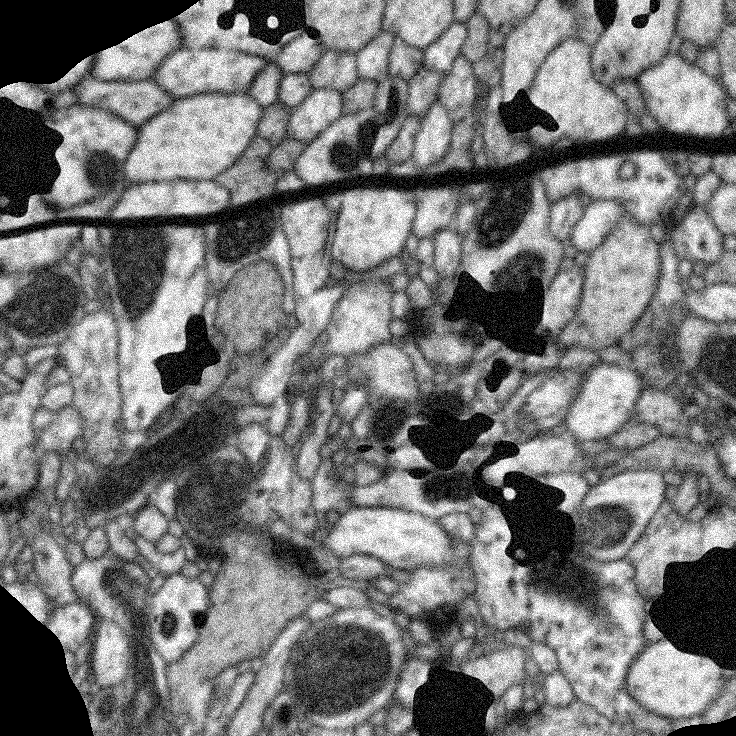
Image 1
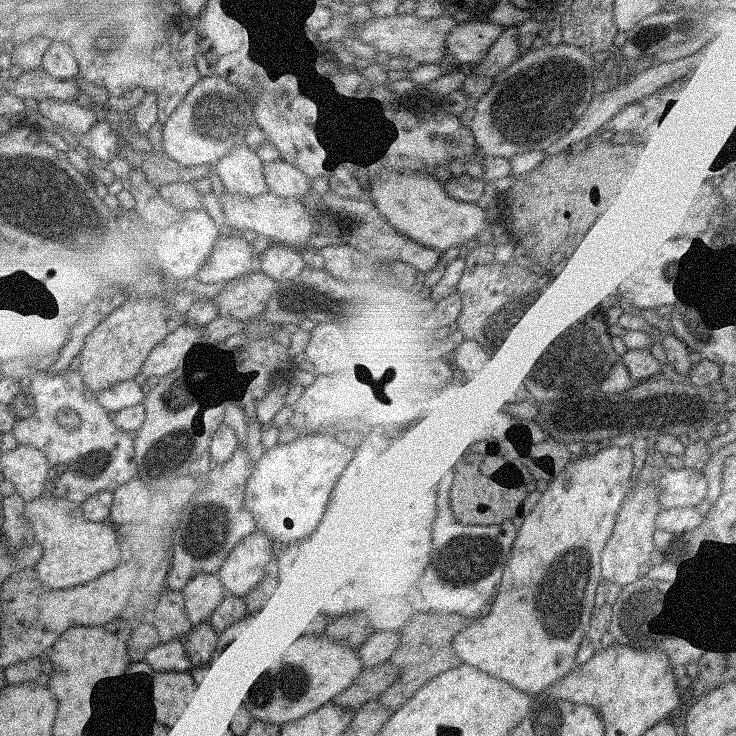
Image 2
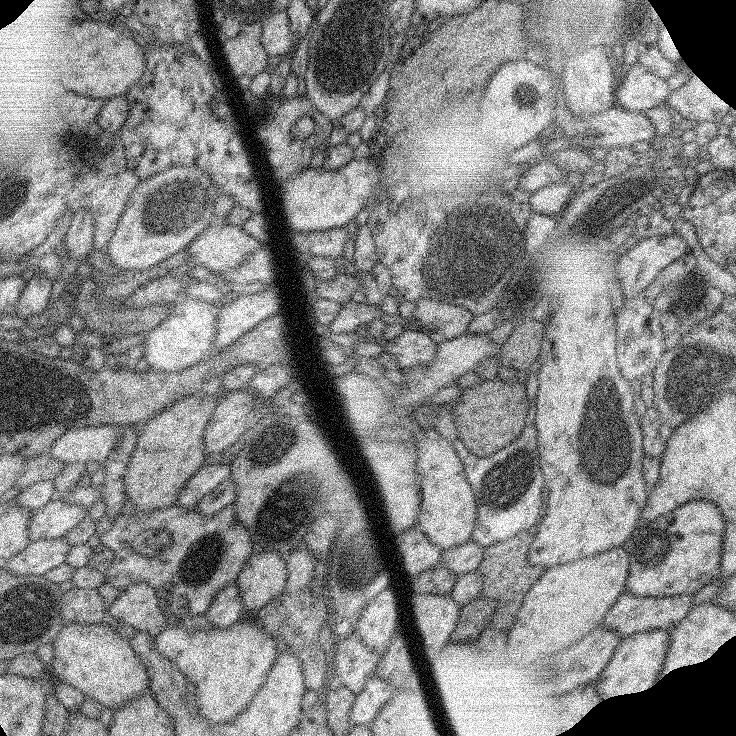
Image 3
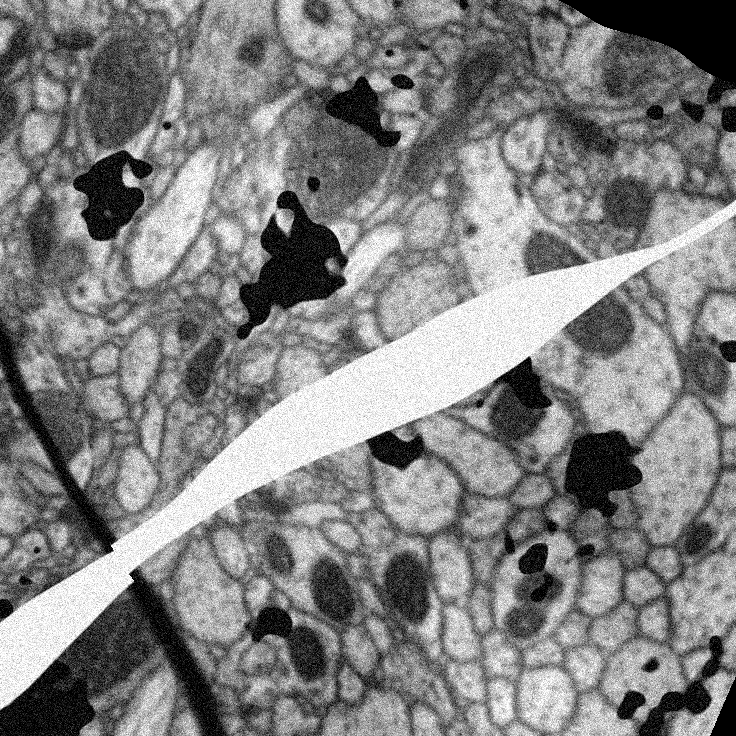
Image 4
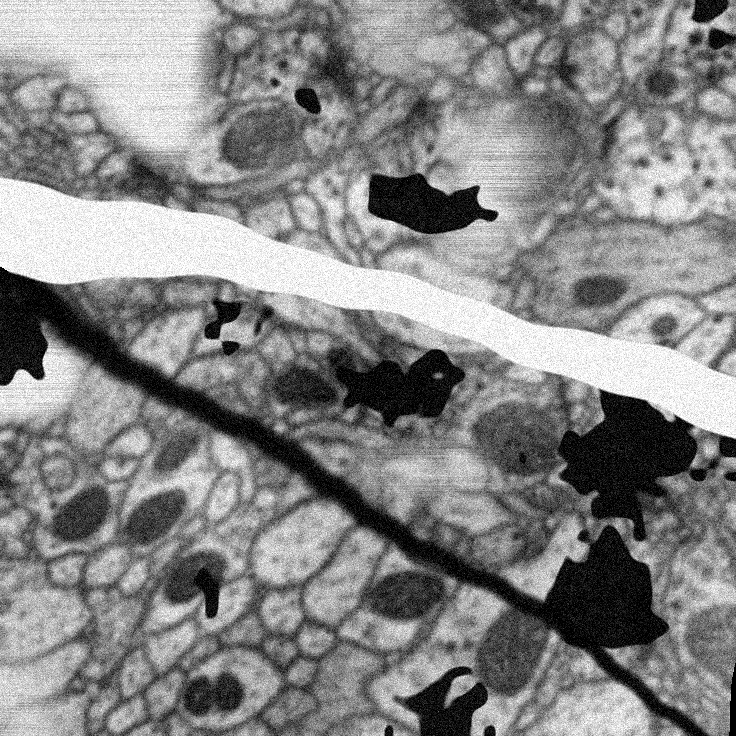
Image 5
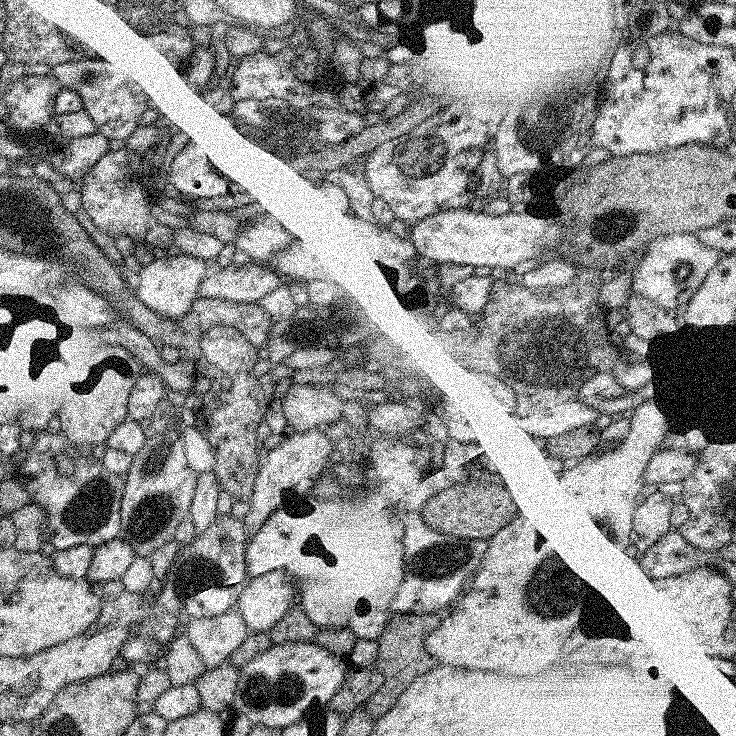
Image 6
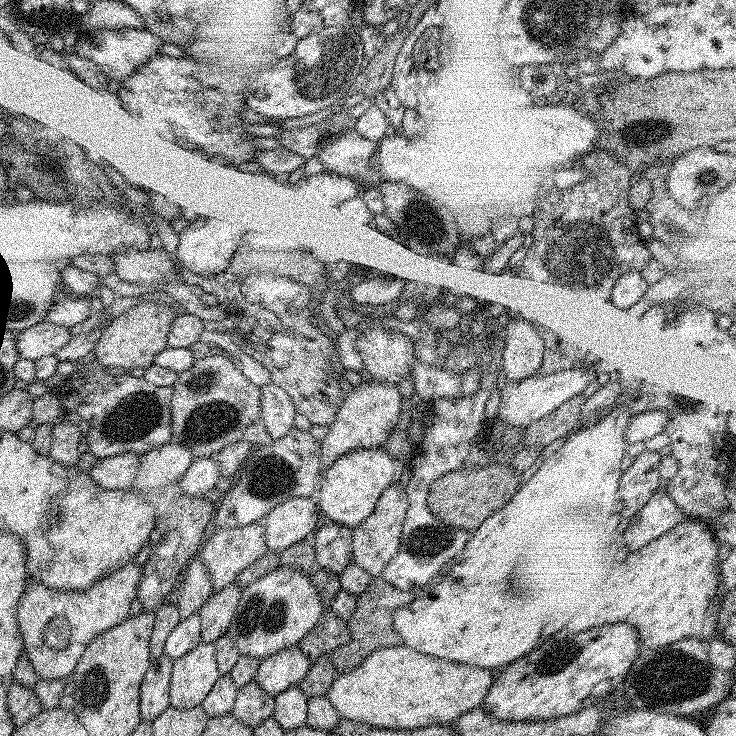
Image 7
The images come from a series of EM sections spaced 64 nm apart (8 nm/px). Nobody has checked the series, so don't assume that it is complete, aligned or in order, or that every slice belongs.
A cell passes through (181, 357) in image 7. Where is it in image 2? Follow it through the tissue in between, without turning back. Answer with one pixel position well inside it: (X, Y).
(124, 395)

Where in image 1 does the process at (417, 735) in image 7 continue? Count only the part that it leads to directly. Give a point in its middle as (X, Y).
(190, 73)

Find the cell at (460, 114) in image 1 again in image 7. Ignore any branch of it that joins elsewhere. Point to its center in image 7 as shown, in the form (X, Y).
(194, 590)

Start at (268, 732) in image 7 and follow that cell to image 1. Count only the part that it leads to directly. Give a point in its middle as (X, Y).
(300, 56)

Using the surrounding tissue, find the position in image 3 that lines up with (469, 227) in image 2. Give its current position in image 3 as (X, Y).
(354, 188)

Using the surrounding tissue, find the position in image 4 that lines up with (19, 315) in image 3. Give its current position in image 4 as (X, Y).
(51, 554)

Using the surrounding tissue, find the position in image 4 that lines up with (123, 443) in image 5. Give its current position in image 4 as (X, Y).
(257, 599)

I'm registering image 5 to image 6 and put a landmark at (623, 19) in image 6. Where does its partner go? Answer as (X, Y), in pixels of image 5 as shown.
(635, 77)

